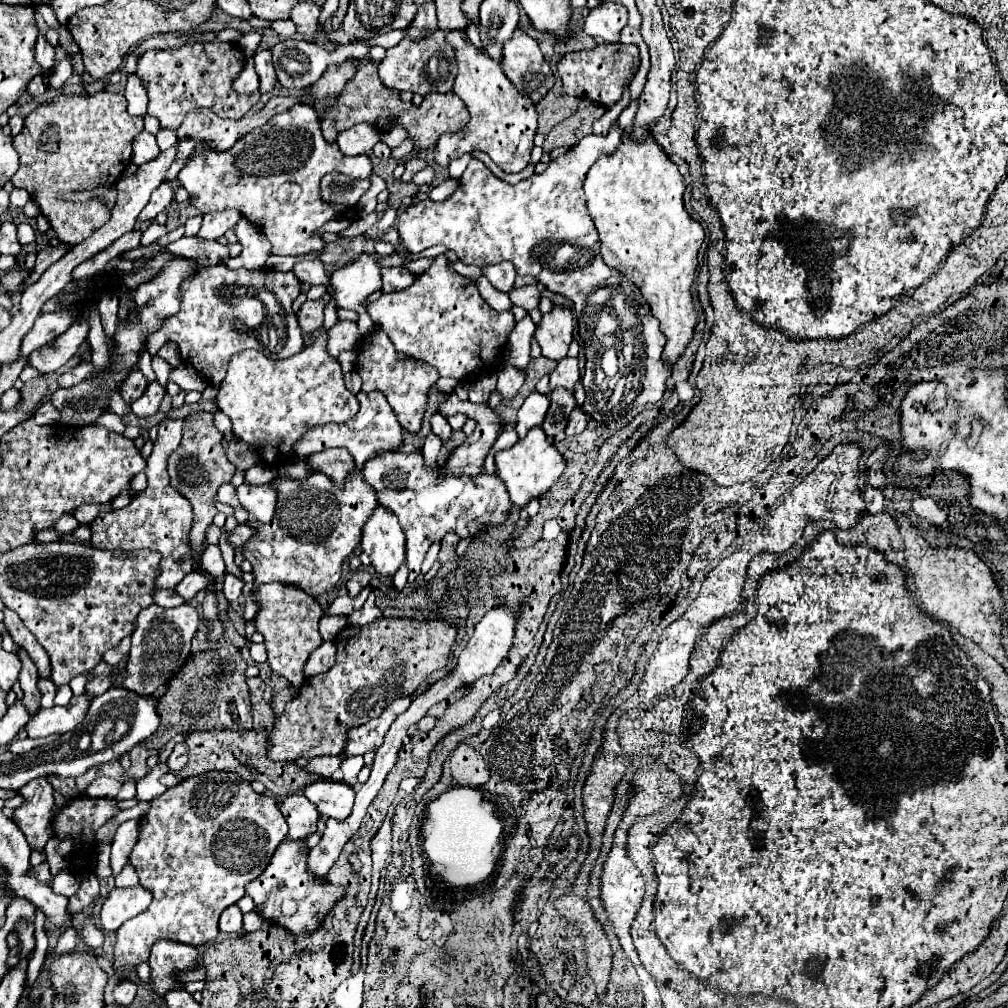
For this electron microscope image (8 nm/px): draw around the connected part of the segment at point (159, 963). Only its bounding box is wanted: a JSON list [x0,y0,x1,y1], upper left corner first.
[149,940,197,996]

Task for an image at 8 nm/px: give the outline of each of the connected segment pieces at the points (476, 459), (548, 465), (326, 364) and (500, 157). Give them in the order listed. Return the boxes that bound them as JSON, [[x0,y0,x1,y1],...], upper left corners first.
[[439,392,501,476],[495,428,565,508],[217,328,359,466],[433,30,537,172]]

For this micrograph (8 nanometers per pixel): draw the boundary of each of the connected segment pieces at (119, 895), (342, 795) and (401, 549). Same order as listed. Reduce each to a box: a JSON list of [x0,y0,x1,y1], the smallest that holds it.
[[101,884,151,932],[303,780,355,820],[361,506,405,576]]

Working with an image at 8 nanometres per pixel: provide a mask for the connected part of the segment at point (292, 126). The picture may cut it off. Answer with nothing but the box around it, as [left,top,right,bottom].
[179,104,373,254]

